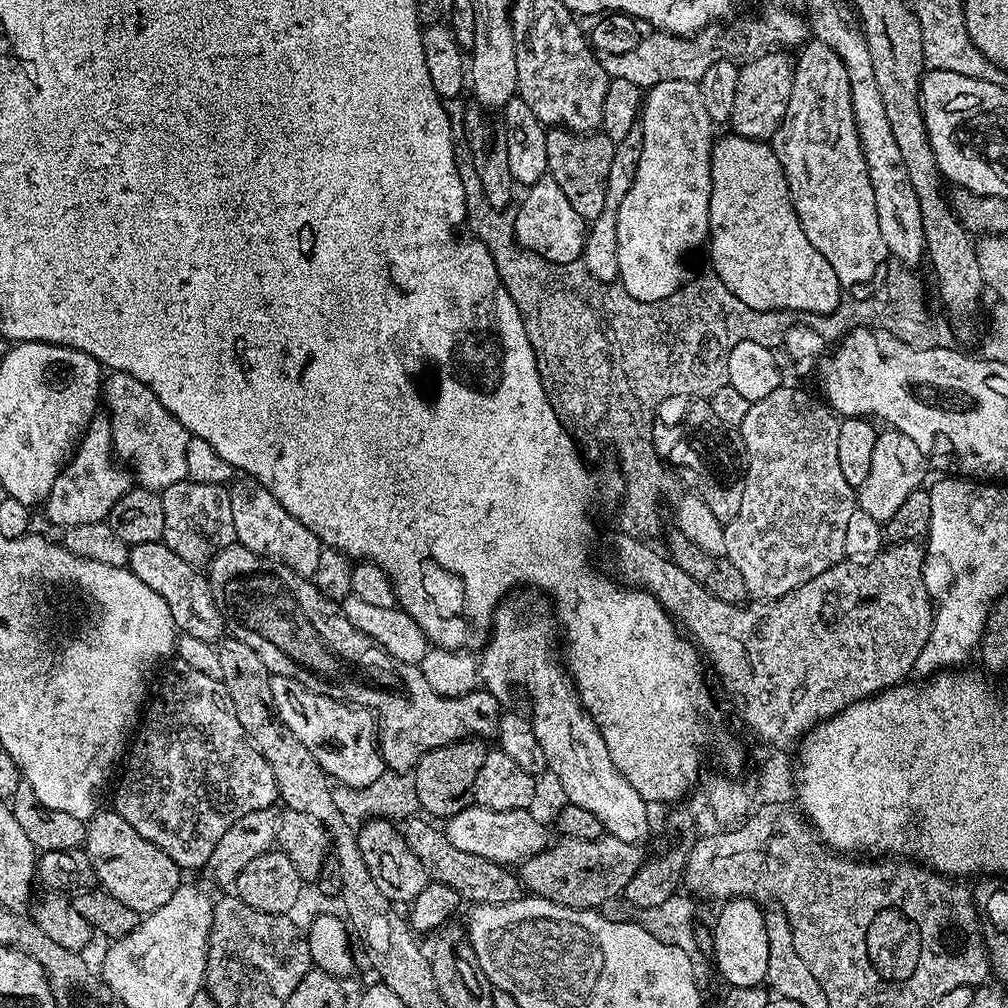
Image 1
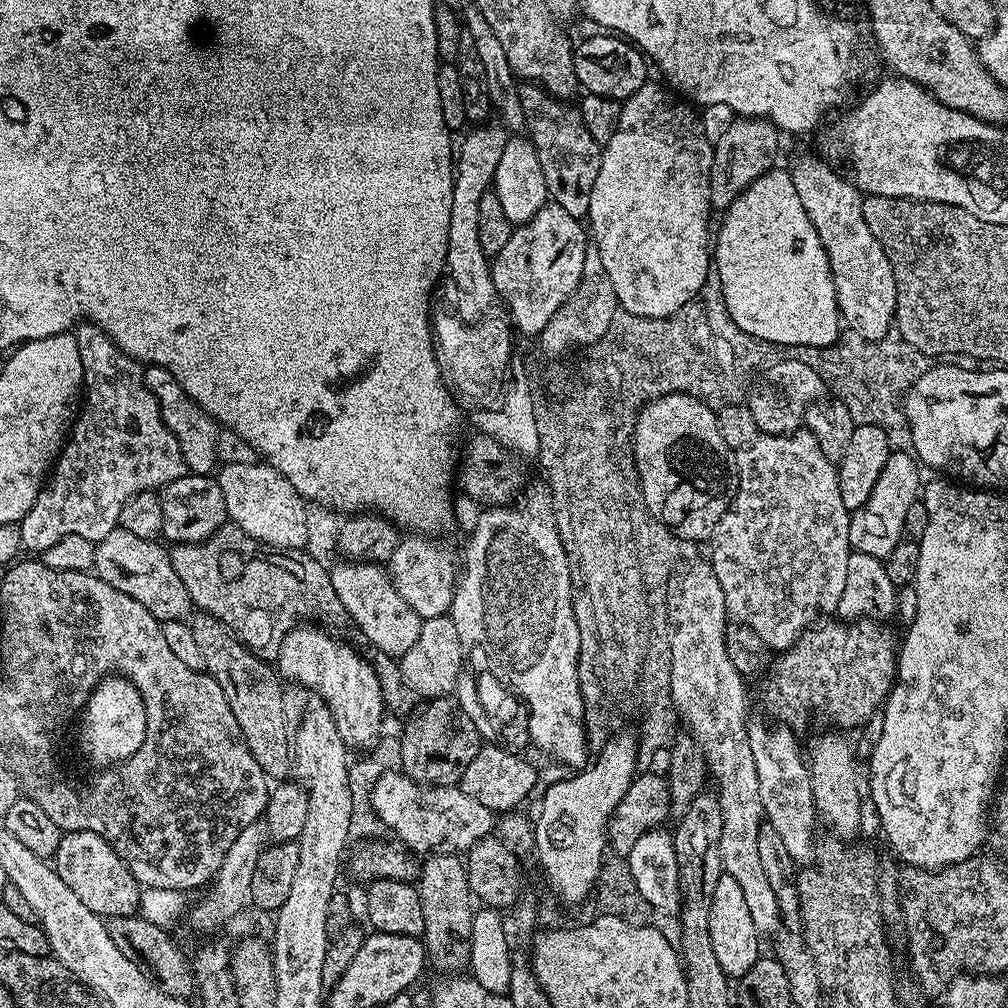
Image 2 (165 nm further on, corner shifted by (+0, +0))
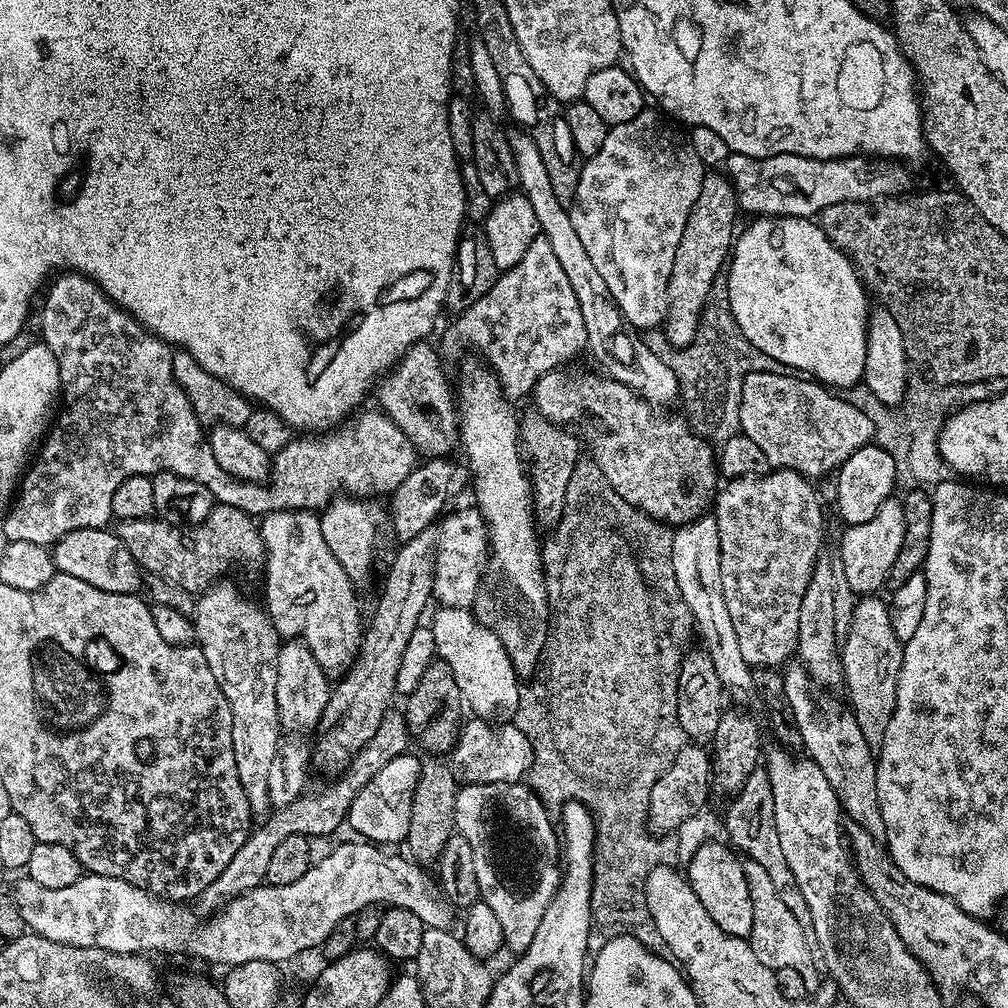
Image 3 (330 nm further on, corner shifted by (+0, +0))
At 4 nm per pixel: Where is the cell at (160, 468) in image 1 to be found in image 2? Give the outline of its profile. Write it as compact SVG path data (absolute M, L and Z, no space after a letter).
M149 364L144 368L144 378L150 394L154 394L154 398L158 402L162 422L166 422L166 426L174 434L174 438L178 438L178 442L182 446L182 458L186 462L189 473L197 476L215 473L218 468L216 447L220 434L218 421L210 414L206 414L206 410L202 410L202 406L198 402L194 402L194 398L190 398L190 394L186 394L186 390L182 390L178 378L174 378L174 374L170 374L170 370L157 364Z

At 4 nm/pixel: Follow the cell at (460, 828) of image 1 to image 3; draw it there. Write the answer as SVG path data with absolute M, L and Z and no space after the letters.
M405 754L395 756L382 770L367 782L354 798L348 810L347 827L357 832L357 837L377 846L396 846L396 843L407 841L410 826L410 806L414 798L416 783L420 777L421 757Z

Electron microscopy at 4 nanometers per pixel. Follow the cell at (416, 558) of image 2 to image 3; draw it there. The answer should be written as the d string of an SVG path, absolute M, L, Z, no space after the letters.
M475 506L460 508L447 516L438 524L432 594L437 605L471 609L484 576L484 565L488 562L488 523Z

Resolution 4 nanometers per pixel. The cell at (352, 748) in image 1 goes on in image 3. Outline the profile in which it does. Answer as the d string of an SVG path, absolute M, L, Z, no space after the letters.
M284 508L281 512L269 512L259 521L260 536L264 539L266 559L262 565L264 571L263 607L272 619L274 630L281 638L301 640L318 658L318 666L329 674L343 673L356 661L362 639L362 620L360 608L356 602L357 585L342 570L342 562L330 554L326 538L322 538L320 518L316 512L295 512L293 508Z

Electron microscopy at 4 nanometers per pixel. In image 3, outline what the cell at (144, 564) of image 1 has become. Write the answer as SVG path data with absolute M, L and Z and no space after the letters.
M107 527L74 530L51 545L50 551L59 575L82 578L82 582L90 582L90 586L98 586L98 590L110 590L114 594L136 594L141 591L140 565L115 531Z

